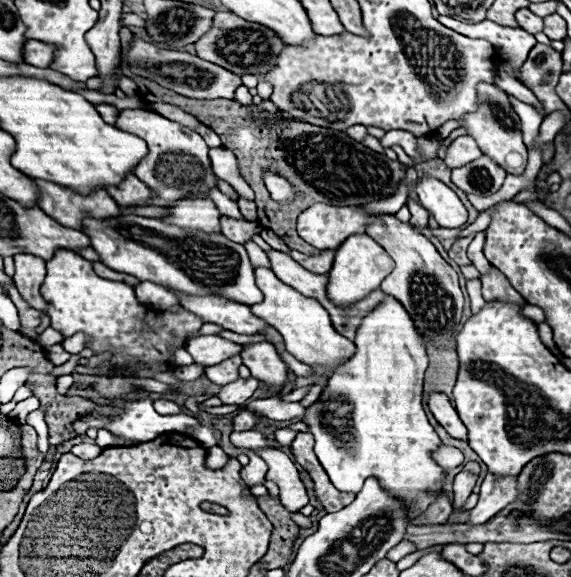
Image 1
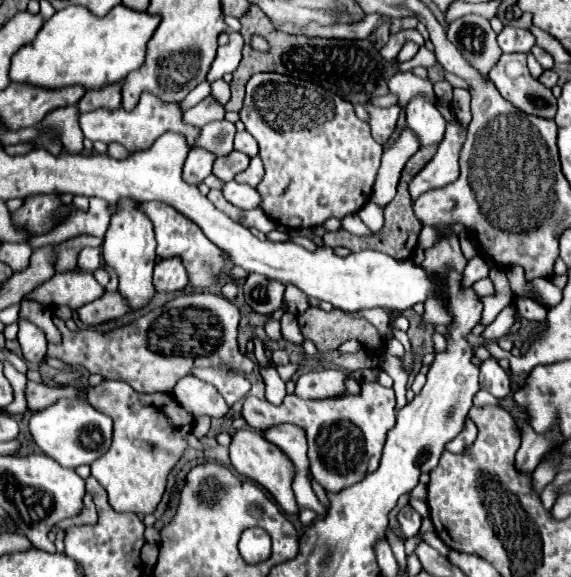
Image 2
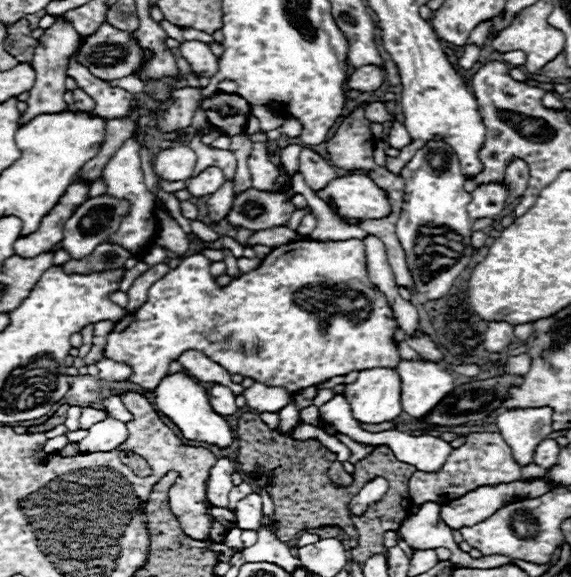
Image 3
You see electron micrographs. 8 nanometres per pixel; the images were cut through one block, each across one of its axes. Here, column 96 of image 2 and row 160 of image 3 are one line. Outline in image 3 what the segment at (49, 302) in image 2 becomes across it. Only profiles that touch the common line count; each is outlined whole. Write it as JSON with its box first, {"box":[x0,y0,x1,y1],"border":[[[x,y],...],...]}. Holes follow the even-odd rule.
{"box":[282,144,302,176],"border":[[[290,144],[290,146],[286,146],[284,152],[282,152],[282,164],[284,164],[284,168],[286,168],[286,172],[288,172],[290,176],[298,170],[298,156],[300,156],[300,150],[302,150],[302,146]]]}

